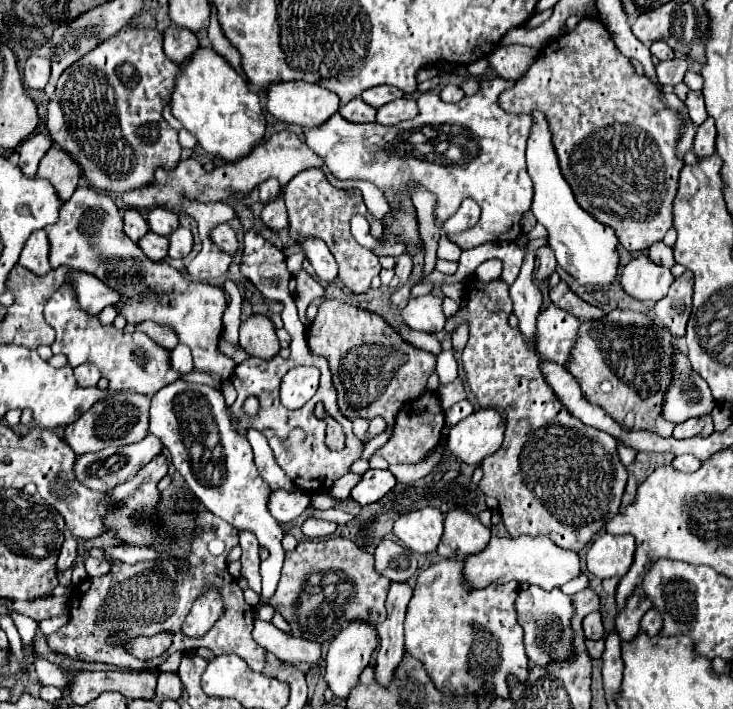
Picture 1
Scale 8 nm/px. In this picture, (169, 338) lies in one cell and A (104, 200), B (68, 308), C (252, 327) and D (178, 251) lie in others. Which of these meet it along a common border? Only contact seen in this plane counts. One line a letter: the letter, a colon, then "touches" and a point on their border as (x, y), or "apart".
A: touches (161, 326)
B: touches (153, 340)
C: apart
D: apart

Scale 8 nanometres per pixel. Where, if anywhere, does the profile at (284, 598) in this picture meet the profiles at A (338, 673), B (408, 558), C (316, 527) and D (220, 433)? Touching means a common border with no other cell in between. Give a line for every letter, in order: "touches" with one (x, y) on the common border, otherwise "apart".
A: touches (353, 620)
B: touches (379, 572)
C: touches (311, 538)
D: touches (279, 577)

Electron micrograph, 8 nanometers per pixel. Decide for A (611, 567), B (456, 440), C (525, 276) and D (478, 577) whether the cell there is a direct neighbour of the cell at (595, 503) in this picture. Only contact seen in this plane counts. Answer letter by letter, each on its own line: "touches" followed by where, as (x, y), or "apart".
A: touches (596, 535)
B: touches (503, 434)
C: touches (510, 299)
D: touches (548, 538)

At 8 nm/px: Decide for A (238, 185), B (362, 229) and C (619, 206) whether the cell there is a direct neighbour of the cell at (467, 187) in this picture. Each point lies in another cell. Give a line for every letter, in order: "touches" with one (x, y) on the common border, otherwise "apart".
A: touches (345, 179)
B: apart
C: touches (504, 109)

